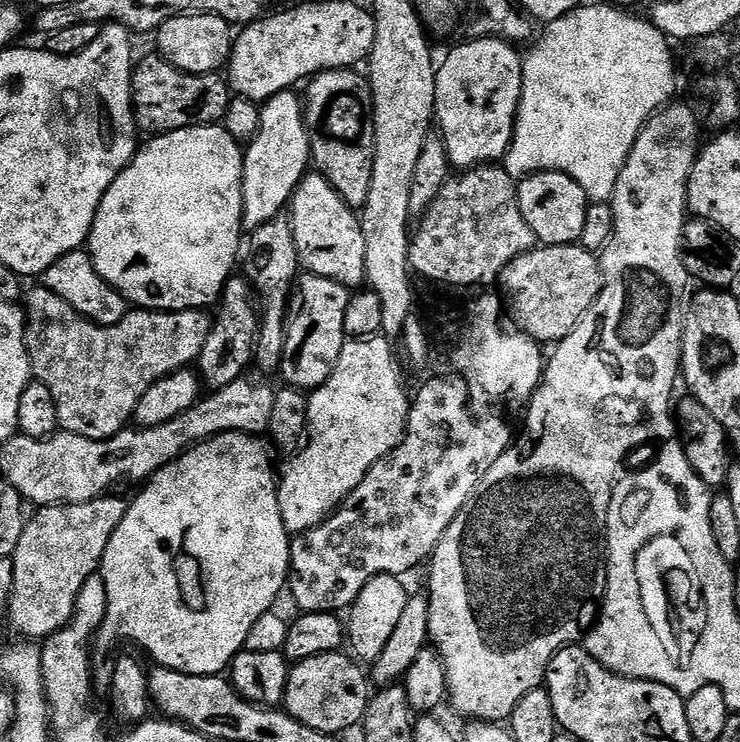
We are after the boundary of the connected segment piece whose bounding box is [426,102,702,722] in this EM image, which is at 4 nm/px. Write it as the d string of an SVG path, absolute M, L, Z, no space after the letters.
M677 102L669 103L667 106L660 109L655 116L651 116L647 124L644 125L642 131L638 134L638 138L634 142L634 146L630 150L628 155L628 161L626 166L622 170L622 174L618 178L616 183L616 192L612 195L610 201L612 206L612 213L614 214L614 234L610 238L610 242L604 248L602 255L599 257L600 268L604 271L604 288L598 294L598 298L594 302L594 306L589 312L578 322L578 326L571 332L565 340L561 340L559 344L555 345L551 349L550 355L547 357L544 365L544 378L539 388L533 394L532 399L527 401L526 408L528 408L528 421L524 424L524 440L517 439L513 447L506 450L506 454L502 454L502 458L498 458L498 462L494 462L494 466L490 466L490 470L486 474L486 478L482 478L479 488L476 489L476 495L468 501L467 506L458 514L458 518L454 518L454 522L450 522L450 526L446 530L446 534L438 542L438 546L433 550L430 557L430 565L432 564L432 573L428 576L428 589L426 589L426 595L428 597L428 605L430 606L430 618L428 619L428 635L431 643L434 645L437 652L440 654L440 661L444 664L446 670L446 682L448 683L448 695L447 699L452 700L452 704L461 712L464 716L469 716L467 719L472 722L504 722L511 717L512 712L518 706L518 702L522 702L522 698L530 690L541 687L545 683L548 667L550 662L554 658L554 654L561 652L563 648L575 645L577 641L581 639L582 631L580 632L580 623L584 620L584 611L587 608L592 608L601 603L604 598L605 591L608 587L608 561L606 559L606 533L608 531L608 511L610 510L610 498L612 497L612 490L616 486L618 479L618 473L620 467L624 464L624 459L635 450L639 444L644 444L647 440L660 440L659 442L667 442L677 435L678 424L674 419L674 400L672 404L672 395L676 392L676 384L678 388L678 381L682 376L682 369L680 366L680 359L682 358L682 338L684 337L684 320L688 316L688 306L690 303L690 291L688 292L688 284L690 285L690 277L686 266L684 265L684 257L682 255L682 249L684 243L682 242L682 234L684 233L684 226L686 223L686 217L689 215L688 211L688 179L692 173L692 167L696 161L696 157L702 147L702 139L700 140L700 120L696 117L696 112L688 104L676 104Z

